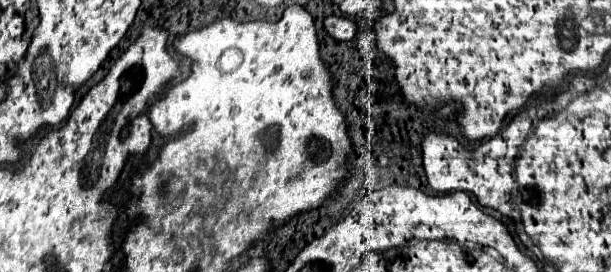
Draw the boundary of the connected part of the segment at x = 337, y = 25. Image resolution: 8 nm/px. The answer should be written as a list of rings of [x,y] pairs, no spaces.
[[[330,16],[330,18],[326,18],[324,20],[324,28],[328,30],[328,34],[334,40],[342,40],[342,42],[352,40],[356,36],[356,32],[358,32],[358,24],[348,20],[348,18],[344,18],[344,16],[340,16],[340,18],[338,16]]]

